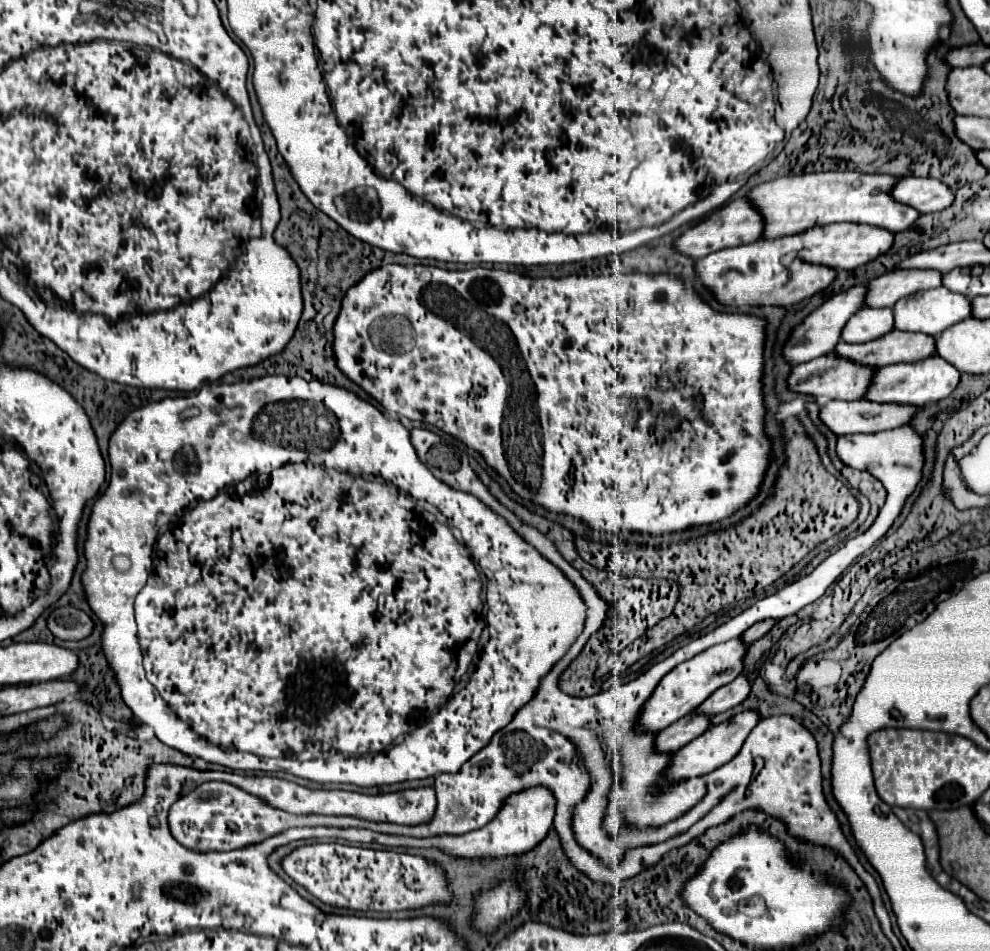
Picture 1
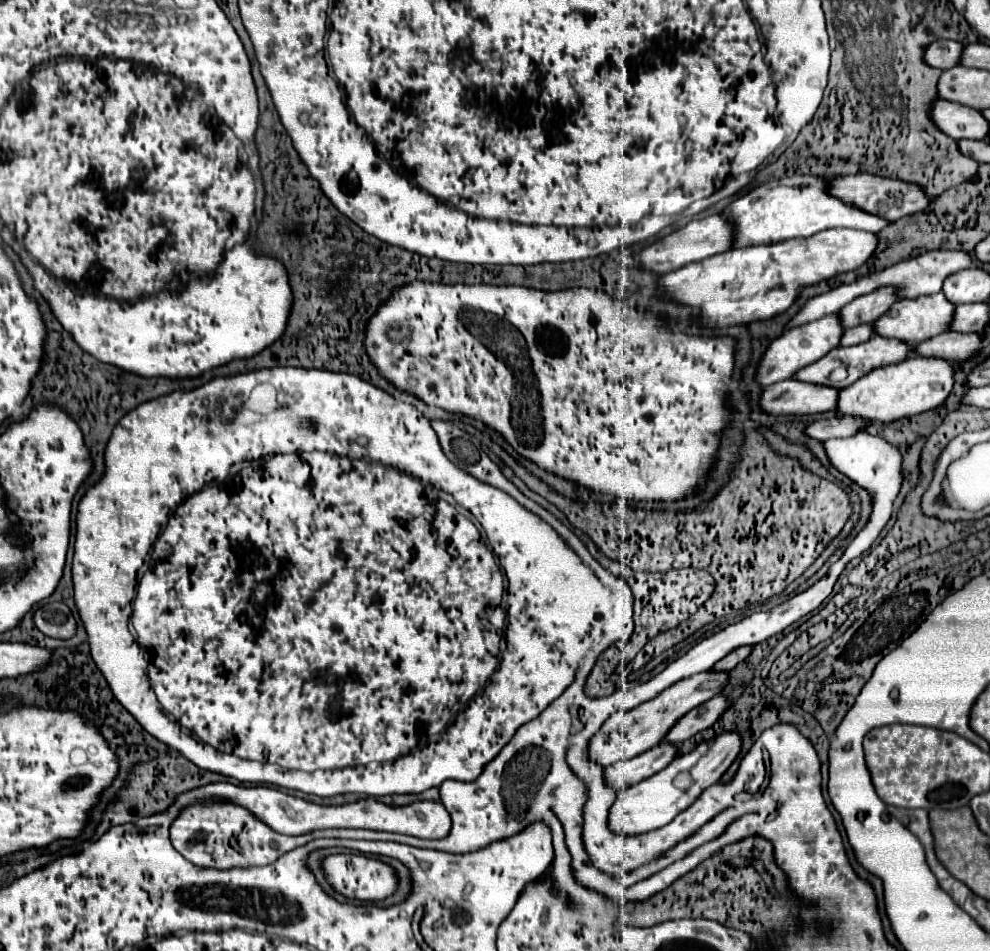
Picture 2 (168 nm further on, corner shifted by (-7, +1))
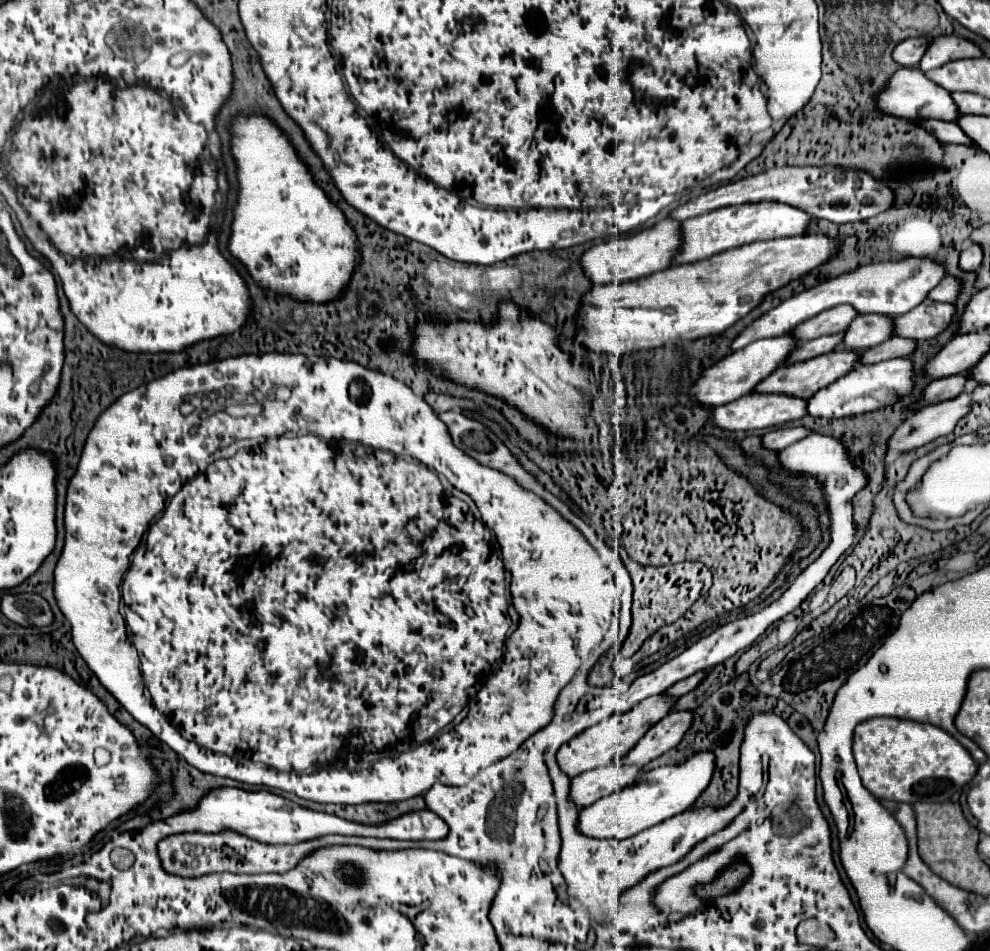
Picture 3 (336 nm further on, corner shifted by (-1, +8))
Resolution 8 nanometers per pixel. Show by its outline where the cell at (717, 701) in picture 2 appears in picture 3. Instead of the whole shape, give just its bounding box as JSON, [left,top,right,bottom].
[617,710,693,768]

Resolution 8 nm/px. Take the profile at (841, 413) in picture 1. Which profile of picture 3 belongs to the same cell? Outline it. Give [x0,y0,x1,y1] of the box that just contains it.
[763,426,813,450]

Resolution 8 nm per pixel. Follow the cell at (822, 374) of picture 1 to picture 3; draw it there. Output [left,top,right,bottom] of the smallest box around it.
[713,392,807,432]

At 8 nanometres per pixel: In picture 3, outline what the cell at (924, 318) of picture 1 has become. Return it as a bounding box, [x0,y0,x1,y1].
[843,316,893,350]

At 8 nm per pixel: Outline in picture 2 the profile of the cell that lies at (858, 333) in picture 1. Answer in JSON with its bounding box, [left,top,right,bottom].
[841,325,871,347]

